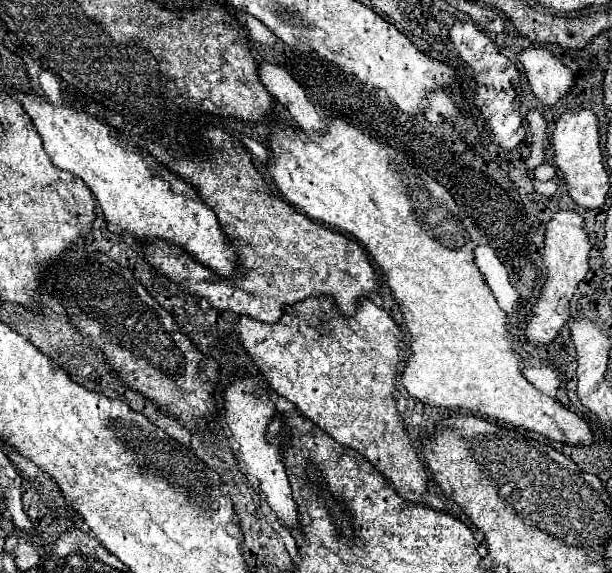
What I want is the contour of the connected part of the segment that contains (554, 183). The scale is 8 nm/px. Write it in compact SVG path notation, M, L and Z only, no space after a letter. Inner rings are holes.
M534 179L534 189L542 195L554 195L558 191L558 179L548 179L548 181L536 181Z

